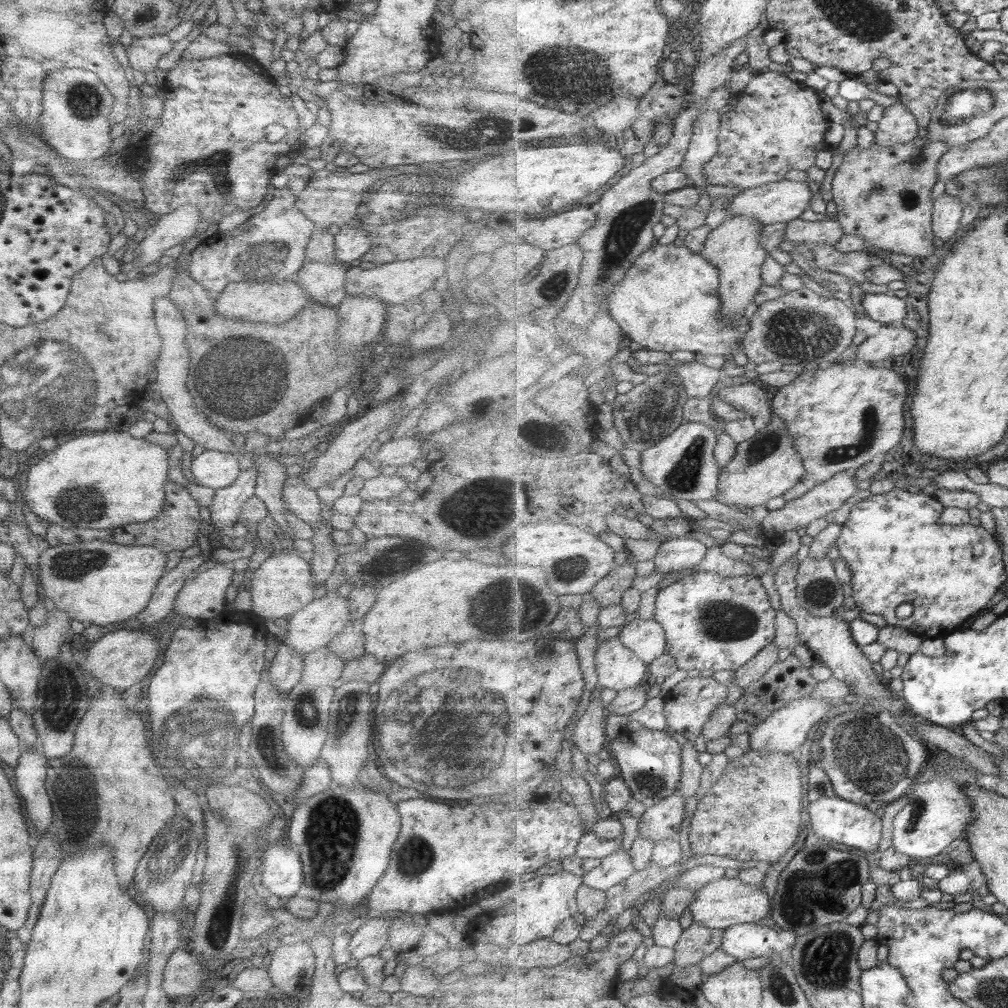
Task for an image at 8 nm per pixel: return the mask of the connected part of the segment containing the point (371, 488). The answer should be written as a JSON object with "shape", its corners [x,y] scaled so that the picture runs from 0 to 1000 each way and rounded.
{"shape":[[[382,460],[376,462],[377,469],[372,473],[360,476],[356,485],[356,494],[361,499],[387,494],[393,495],[395,490],[407,481],[400,474],[392,471],[392,467],[396,462],[382,462]]]}

